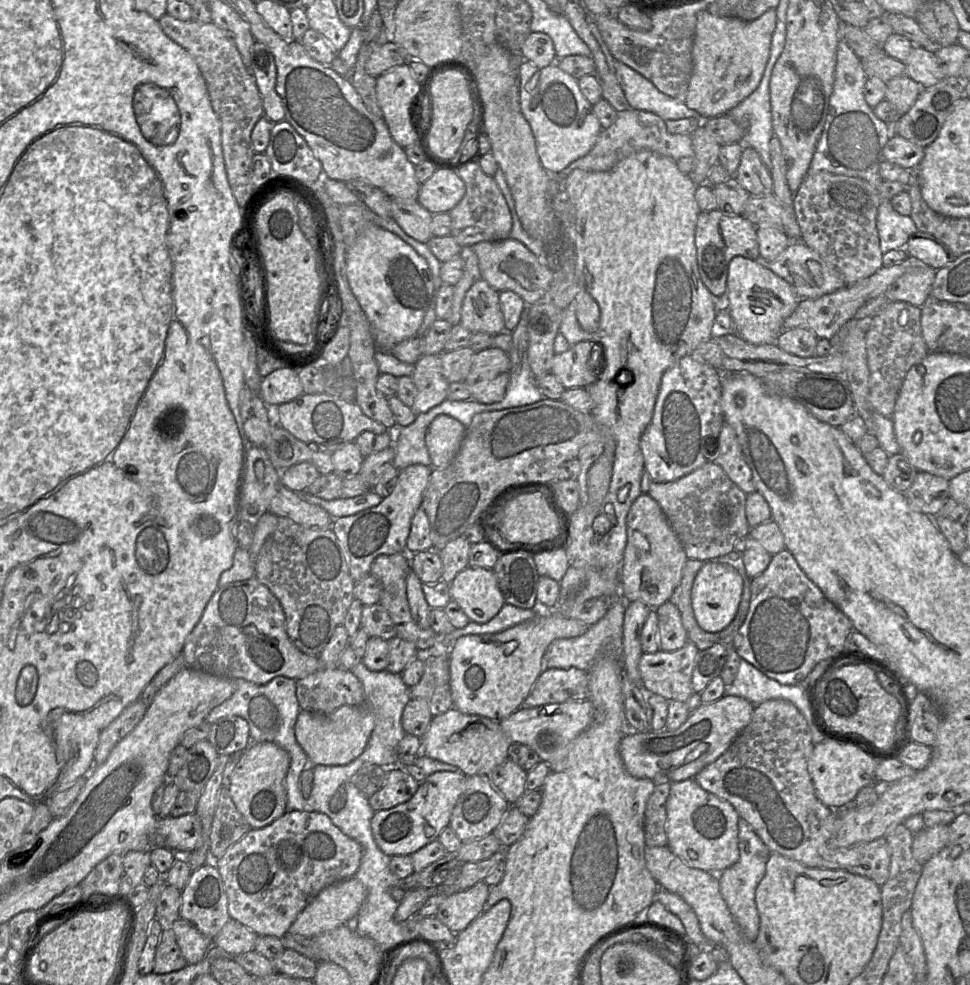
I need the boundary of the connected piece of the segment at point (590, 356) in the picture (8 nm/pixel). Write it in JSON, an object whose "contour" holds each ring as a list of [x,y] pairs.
{"contour":[[[581,341],[560,354],[555,354],[551,373],[565,389],[584,388],[598,379],[596,360],[602,360],[602,347]]]}

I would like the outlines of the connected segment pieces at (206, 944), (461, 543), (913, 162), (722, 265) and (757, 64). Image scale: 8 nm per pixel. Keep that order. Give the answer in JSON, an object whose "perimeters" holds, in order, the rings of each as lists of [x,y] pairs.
{"perimeters":[[[[177,918],[173,922],[165,924],[173,931],[181,953],[188,964],[200,962],[213,945],[211,939],[182,918]]],[[[459,536],[439,550],[442,560],[442,581],[450,585],[454,578],[469,566],[471,546],[465,537]]],[[[892,132],[882,153],[884,160],[908,170],[916,170],[924,157],[924,147]]],[[[717,209],[700,211],[695,228],[697,266],[703,284],[713,296],[719,297],[726,292],[728,267],[734,257],[760,260],[756,229],[742,215],[729,215]]],[[[775,9],[767,10],[752,21],[698,12],[686,106],[697,111],[702,118],[710,119],[726,114],[747,98],[763,76],[775,26]]]]}

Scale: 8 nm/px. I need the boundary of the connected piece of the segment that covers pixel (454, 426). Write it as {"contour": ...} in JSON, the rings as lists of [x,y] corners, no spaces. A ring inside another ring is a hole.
{"contour":[[[446,414],[438,415],[431,422],[425,441],[432,468],[444,469],[451,464],[460,450],[466,429],[460,421]]]}

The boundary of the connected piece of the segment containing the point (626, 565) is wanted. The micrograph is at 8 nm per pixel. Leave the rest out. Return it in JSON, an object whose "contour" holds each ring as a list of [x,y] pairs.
{"contour":[[[642,493],[634,500],[627,514],[626,525],[627,543],[624,550],[620,594],[626,602],[641,601],[651,609],[656,609],[669,601],[680,583],[688,557],[659,503],[648,493]]]}

